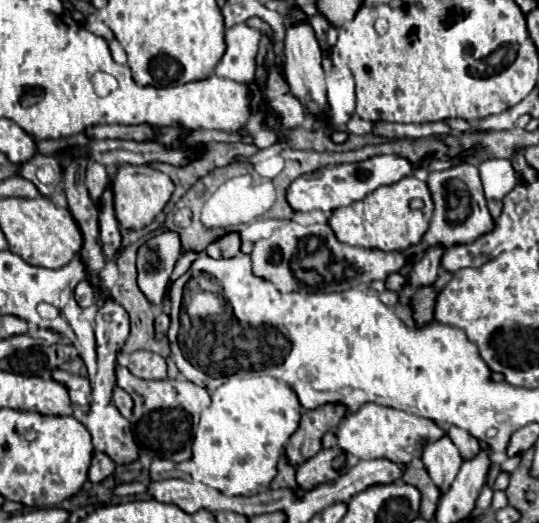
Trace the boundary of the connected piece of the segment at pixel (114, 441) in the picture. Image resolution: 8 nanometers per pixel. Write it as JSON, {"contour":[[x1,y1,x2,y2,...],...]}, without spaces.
{"contour":[[108,406,104,412,88,414,86,428,92,434,92,446,98,452,108,454,114,464,132,464,140,456,140,448,134,442,130,422,116,410]]}

